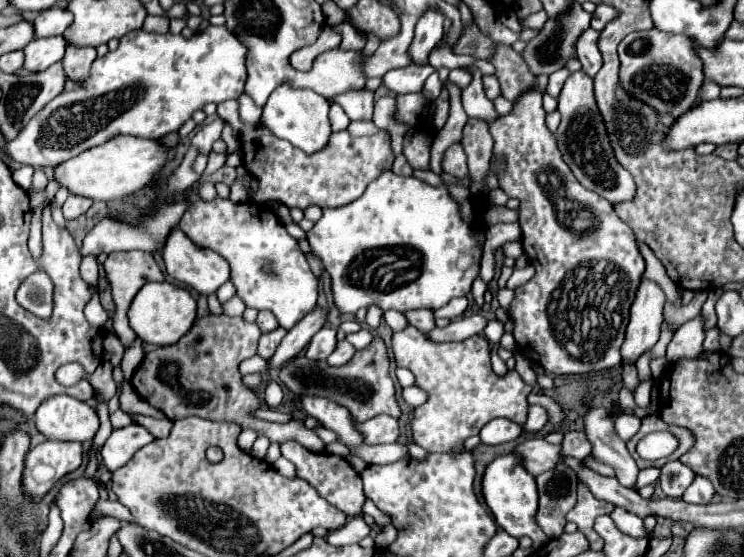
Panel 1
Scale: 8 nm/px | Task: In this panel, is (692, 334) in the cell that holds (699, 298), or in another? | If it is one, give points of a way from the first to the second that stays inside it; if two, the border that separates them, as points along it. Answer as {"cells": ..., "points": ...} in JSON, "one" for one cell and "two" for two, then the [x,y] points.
{"cells":"two","points":[[674,334],[685,323],[687,323],[687,321],[691,321],[691,319],[695,319],[695,317],[698,317],[701,314]]}

